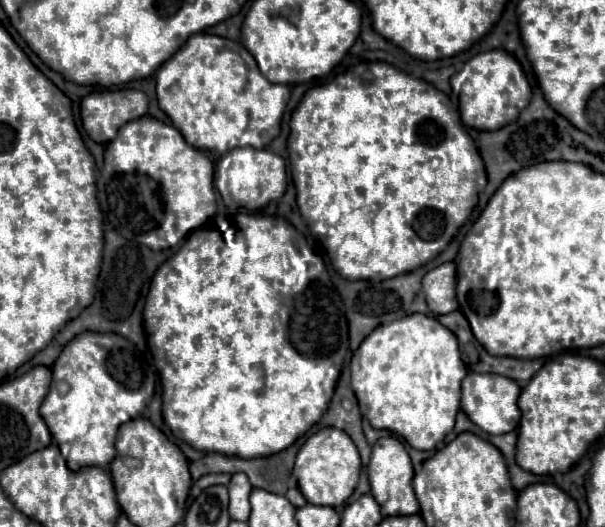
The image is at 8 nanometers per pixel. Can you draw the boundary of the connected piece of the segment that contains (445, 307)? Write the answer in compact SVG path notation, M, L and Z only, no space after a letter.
M445 262L423 276L423 294L427 298L427 306L433 314L449 314L459 308L457 296L457 266L455 262Z

